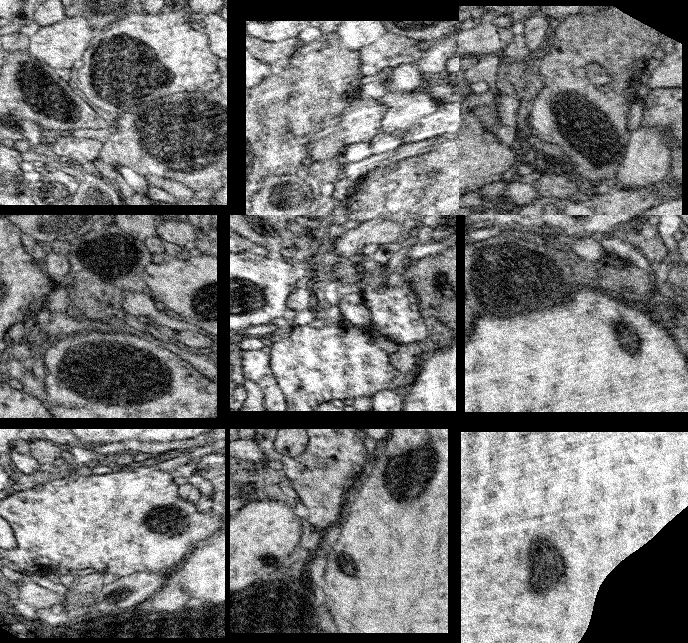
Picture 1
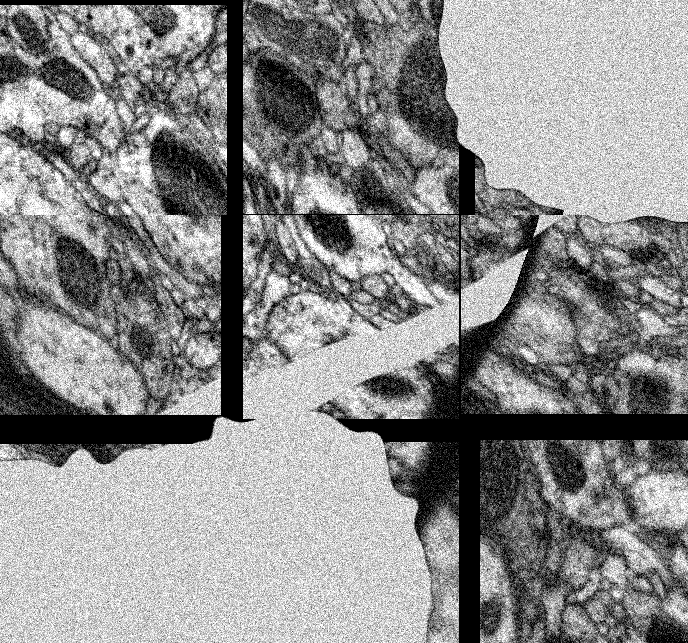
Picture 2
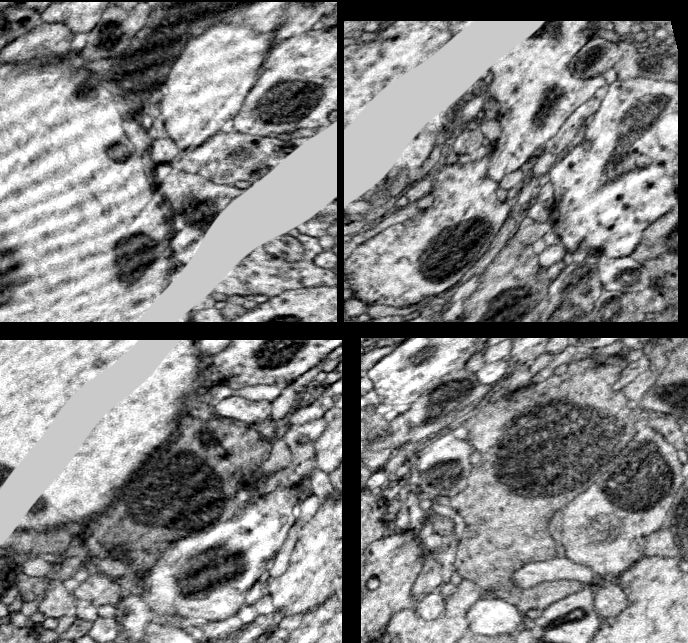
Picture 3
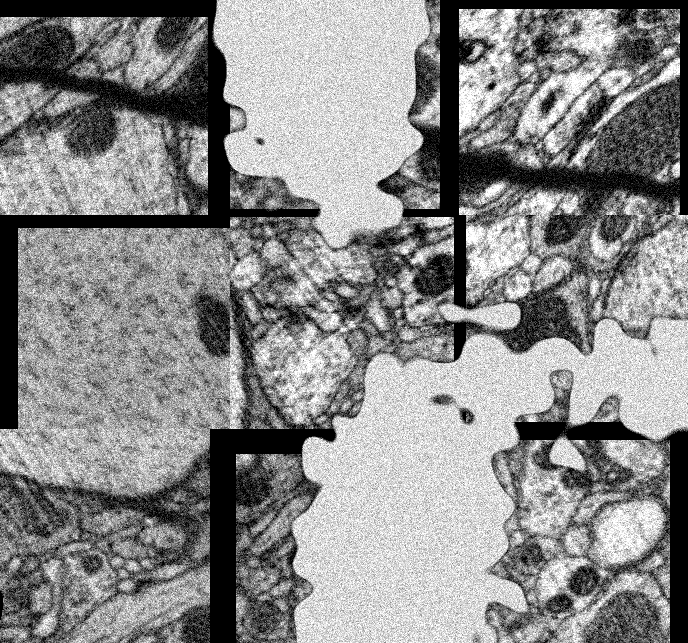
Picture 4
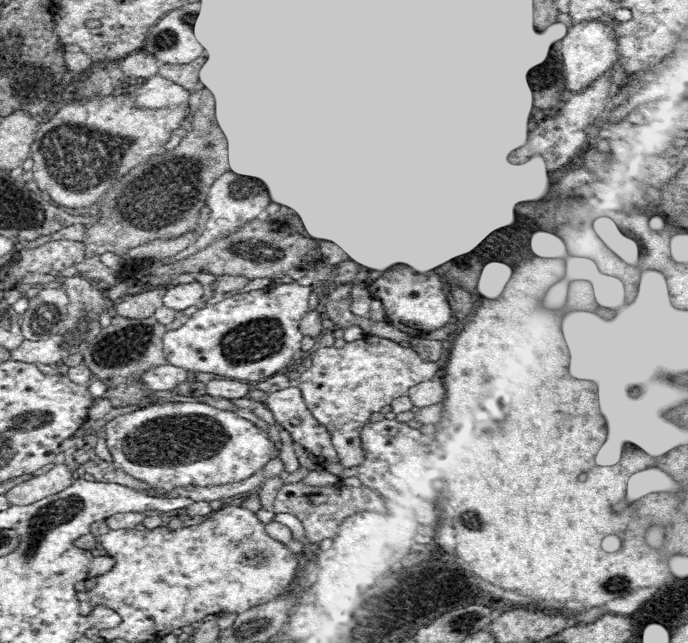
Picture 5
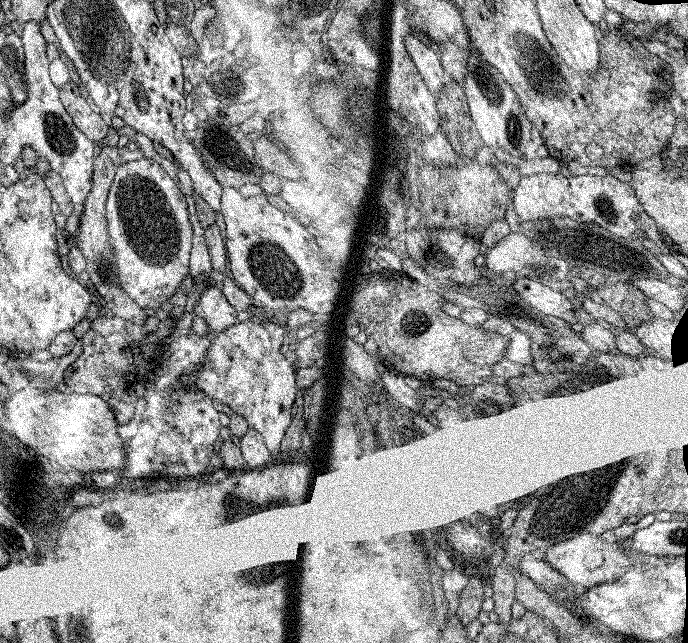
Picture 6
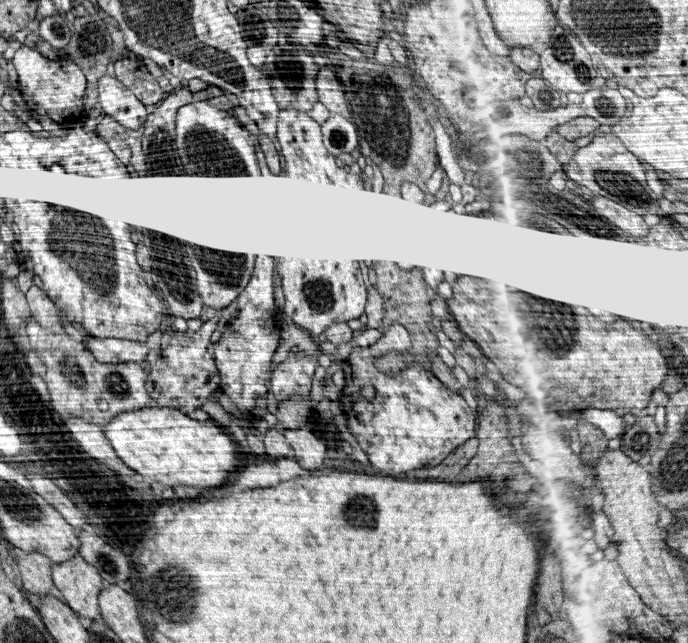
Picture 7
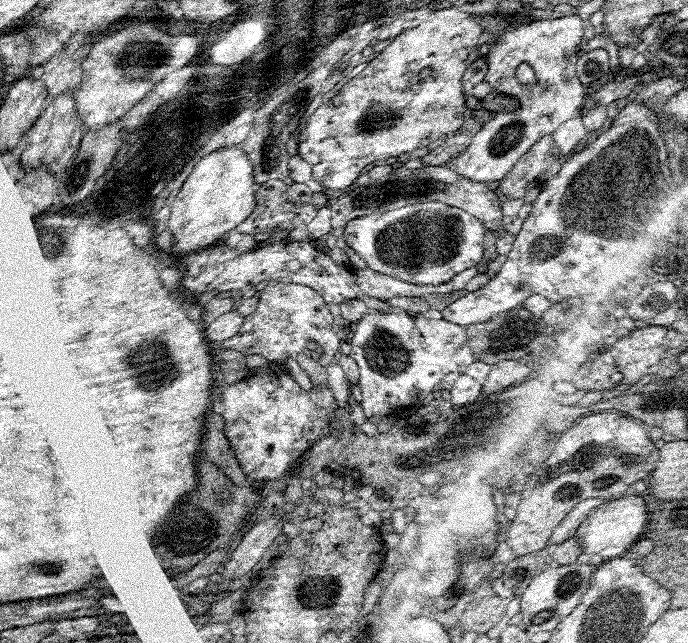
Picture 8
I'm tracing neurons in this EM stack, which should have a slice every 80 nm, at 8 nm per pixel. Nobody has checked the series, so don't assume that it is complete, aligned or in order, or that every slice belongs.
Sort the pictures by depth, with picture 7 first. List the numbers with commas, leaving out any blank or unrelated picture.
7, 4, 8, 6, 5, 1, 2, 3

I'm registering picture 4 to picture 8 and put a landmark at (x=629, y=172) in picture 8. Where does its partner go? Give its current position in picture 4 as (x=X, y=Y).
(x=670, y=108)

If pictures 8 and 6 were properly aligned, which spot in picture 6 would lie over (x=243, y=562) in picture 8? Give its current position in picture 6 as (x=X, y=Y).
(x=376, y=378)

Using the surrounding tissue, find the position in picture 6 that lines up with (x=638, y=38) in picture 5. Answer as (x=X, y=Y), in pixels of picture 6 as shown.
(x=592, y=596)

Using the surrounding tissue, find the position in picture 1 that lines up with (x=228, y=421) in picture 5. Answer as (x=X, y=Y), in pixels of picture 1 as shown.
(x=180, y=368)

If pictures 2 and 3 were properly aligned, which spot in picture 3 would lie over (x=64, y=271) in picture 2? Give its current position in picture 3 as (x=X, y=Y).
(x=287, y=92)

